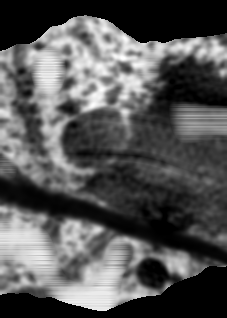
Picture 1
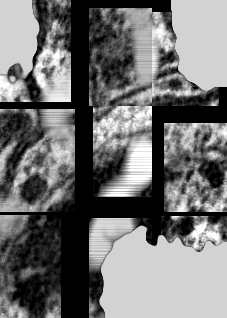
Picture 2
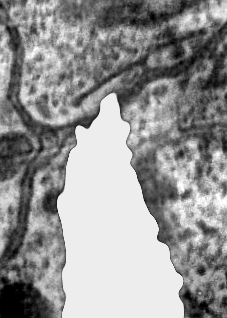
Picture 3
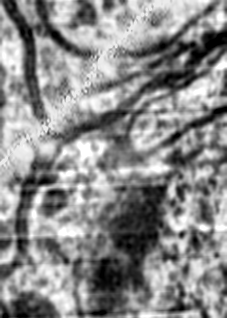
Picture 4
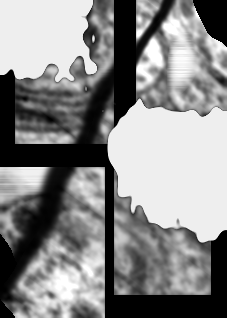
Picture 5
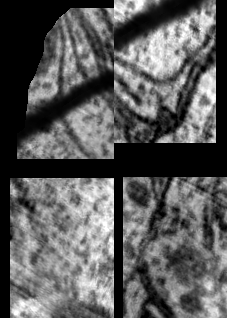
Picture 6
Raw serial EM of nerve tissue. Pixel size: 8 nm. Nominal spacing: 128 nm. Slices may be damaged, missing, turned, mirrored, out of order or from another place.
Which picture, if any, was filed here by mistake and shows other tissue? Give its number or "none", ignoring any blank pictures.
none

